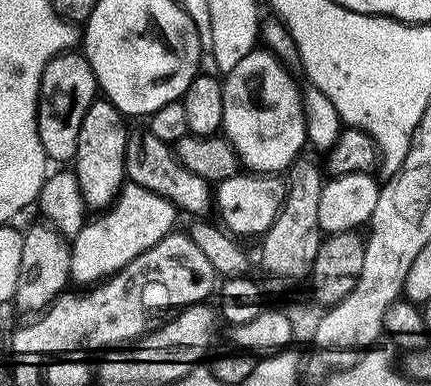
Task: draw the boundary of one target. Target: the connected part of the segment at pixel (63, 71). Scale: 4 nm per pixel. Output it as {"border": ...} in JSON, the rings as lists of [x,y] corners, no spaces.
{"border":[[[69,51],[55,57],[48,64],[40,83],[40,114],[36,119],[42,147],[49,162],[75,162],[78,131],[82,131],[82,119],[86,117],[86,111],[96,100],[98,100],[96,76],[85,56],[76,51]]]}

